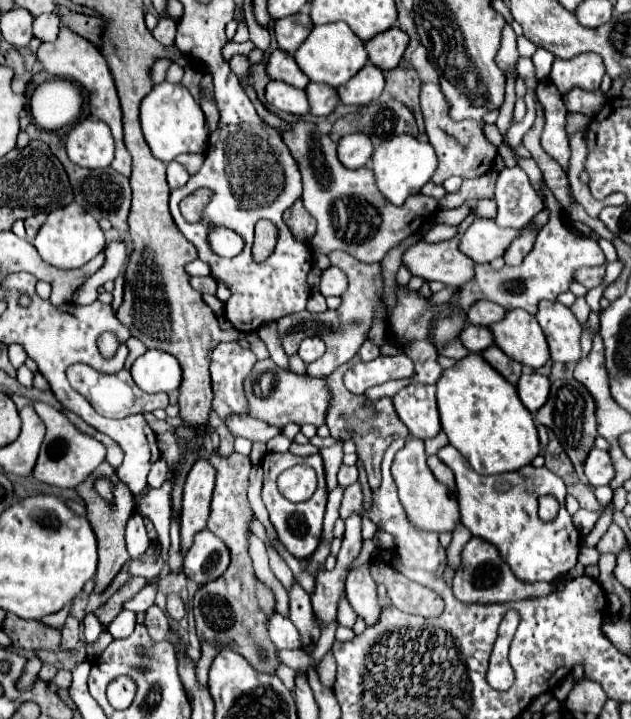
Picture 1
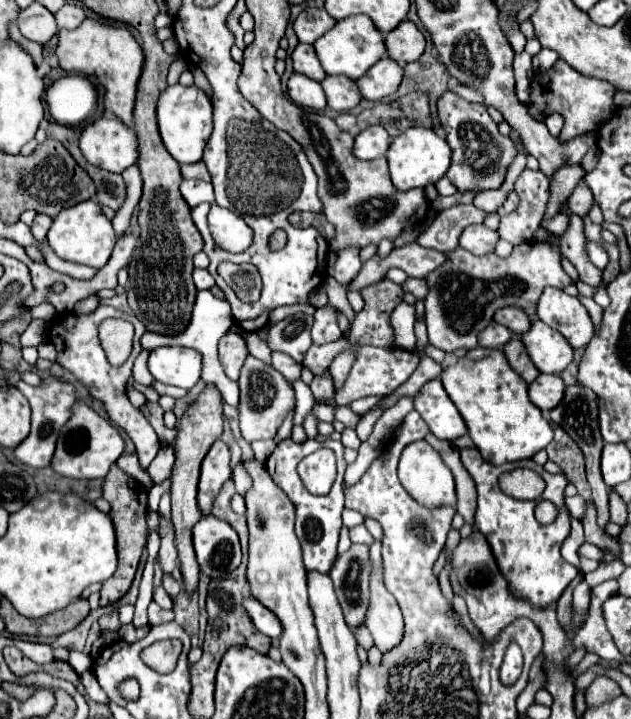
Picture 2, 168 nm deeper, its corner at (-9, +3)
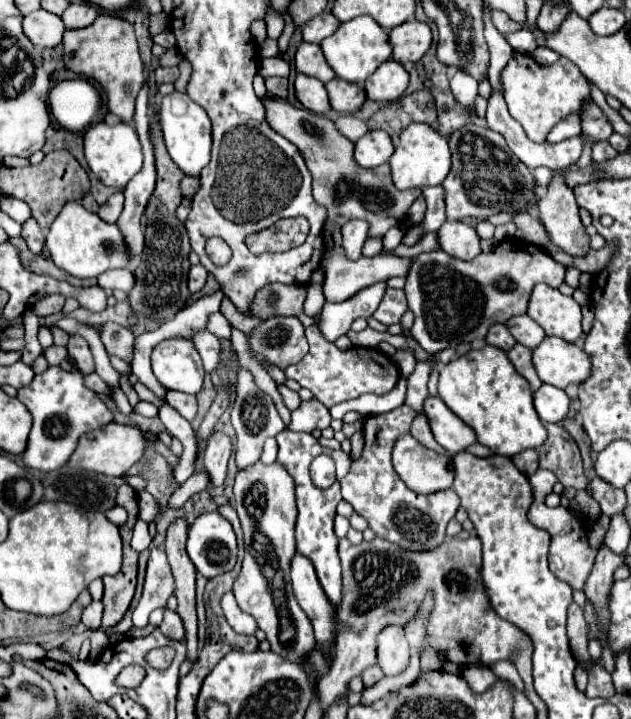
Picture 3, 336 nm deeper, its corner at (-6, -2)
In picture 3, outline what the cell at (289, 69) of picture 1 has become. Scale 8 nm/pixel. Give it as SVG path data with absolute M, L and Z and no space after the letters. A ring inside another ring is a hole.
M301 43L297 53L295 53L295 69L297 73L309 75L319 79L321 83L327 83L335 77L335 73L331 71L331 67L327 65L321 47L319 45L311 45L311 43Z

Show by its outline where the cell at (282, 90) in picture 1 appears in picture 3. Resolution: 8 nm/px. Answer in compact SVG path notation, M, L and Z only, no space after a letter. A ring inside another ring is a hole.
M297 75L295 79L295 95L299 99L299 103L313 111L313 113L327 113L329 107L329 99L327 99L327 91L325 85L309 75Z

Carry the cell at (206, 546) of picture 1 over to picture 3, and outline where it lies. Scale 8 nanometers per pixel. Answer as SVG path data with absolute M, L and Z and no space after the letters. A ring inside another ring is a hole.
M217 511L199 515L189 527L187 553L205 579L231 571L237 561L237 543L231 523L217 515Z

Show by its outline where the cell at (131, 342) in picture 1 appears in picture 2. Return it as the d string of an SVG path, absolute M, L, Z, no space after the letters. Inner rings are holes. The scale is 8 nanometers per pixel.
M140 352L140 356L138 356L138 358L136 358L136 362L134 362L132 378L134 378L136 382L140 382L142 385L149 386L154 382L154 378L152 378L152 374L148 372L146 362L148 362L148 354L146 354L146 352Z

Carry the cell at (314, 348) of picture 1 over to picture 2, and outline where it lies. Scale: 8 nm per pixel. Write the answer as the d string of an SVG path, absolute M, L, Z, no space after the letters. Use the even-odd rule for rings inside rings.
M326 304L316 310L314 314L314 326L312 326L312 340L314 344L328 344L342 336L338 328L338 308L332 304Z

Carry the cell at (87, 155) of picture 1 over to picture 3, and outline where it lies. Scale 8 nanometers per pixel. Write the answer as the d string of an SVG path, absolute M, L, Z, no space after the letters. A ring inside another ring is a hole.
M105 121L95 123L85 131L85 159L91 171L95 173L97 179L101 179L109 187L123 189L141 169L143 165L143 153L139 147L139 137L135 135L135 129L127 123L117 123L117 125L107 125Z

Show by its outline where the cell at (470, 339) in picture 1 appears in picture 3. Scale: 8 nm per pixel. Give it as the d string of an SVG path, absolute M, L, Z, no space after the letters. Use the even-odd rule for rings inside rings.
M495 323L495 327L489 329L485 341L487 341L489 345L495 345L495 347L503 349L503 351L509 351L509 349L517 343L517 341L513 339L513 335L507 331L507 327L501 325L501 323Z

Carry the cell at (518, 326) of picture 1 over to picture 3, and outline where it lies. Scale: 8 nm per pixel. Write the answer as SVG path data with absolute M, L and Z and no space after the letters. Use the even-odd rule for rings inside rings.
M545 337L533 349L533 365L543 383L565 389L569 383L581 383L589 377L589 355L575 343L559 337Z

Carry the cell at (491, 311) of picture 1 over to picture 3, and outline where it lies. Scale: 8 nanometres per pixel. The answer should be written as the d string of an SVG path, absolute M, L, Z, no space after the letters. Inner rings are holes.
M529 315L511 317L505 325L511 331L511 335L515 337L515 341L529 347L529 349L535 349L545 337L545 331L535 321L531 321Z

